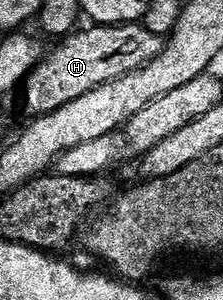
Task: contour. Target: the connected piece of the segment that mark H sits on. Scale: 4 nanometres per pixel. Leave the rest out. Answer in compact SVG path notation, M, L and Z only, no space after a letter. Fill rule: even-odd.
M145 23L100 24L89 27L86 29L83 27L65 37L59 43L62 45L51 56L49 53L26 77L21 92L23 91L22 100L26 103L27 110L31 112L29 114L31 117L47 116L50 112L60 110L60 106L68 106L68 102L80 98L80 94L88 94L88 90L96 90L96 86L104 86L104 82L124 78L124 74L132 74L132 70L145 68L148 62L152 62L162 52L163 37L152 34L152 30L148 30Z

